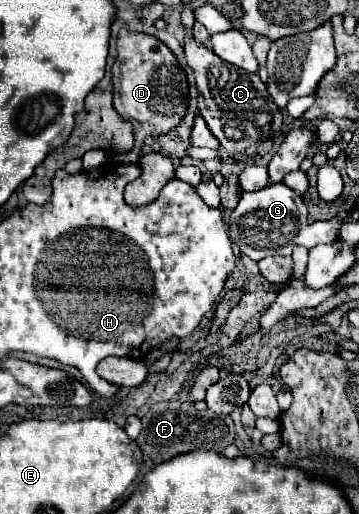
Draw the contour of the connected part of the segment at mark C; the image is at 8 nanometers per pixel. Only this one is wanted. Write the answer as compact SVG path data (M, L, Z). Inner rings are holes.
M191 35L185 37L185 57L195 73L195 83L199 91L197 109L211 133L227 151L227 155L235 161L247 163L269 153L273 145L273 135L283 125L283 117L277 105L267 95L267 87L259 79L259 75L223 63L211 49L207 49Z

